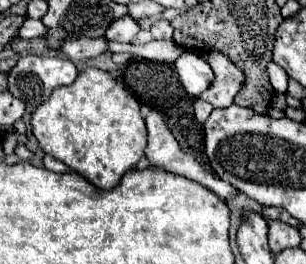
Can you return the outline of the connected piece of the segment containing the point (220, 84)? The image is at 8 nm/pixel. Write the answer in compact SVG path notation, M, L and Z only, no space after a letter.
M210 50L202 58L206 58L206 62L210 62L212 70L216 74L216 80L212 82L210 90L206 90L200 98L210 102L214 108L228 108L242 86L242 72L222 52Z

